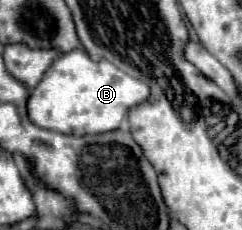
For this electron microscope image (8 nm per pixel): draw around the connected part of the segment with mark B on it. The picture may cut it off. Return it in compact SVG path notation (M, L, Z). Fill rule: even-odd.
M85 50L61 54L41 78L41 84L29 92L27 116L33 124L73 136L87 136L97 132L117 130L127 110L149 96L149 86L127 72L119 70L109 60L91 60Z

